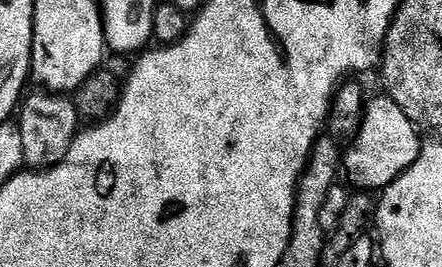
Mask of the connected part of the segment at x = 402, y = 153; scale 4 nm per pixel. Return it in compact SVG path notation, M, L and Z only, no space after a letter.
M380 95L372 96L367 103L367 109L363 113L363 122L359 133L346 146L345 149L345 177L355 184L359 191L382 191L391 185L413 163L417 163L421 148L420 130L397 107L397 103L391 97Z

